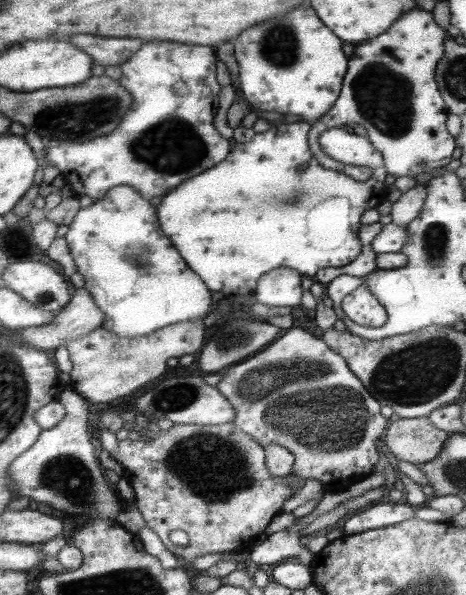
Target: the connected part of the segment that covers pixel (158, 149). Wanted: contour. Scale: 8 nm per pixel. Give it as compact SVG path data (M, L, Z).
M148 42L141 44L129 61L119 65L121 76L117 80L129 91L133 98L125 116L118 121L110 134L97 136L84 142L66 142L58 139L44 140L45 162L65 176L66 183L76 198L89 196L100 200L107 196L109 189L116 185L128 185L142 192L141 197L150 200L152 196L162 196L176 184L200 174L225 160L232 146L213 125L217 112L217 98L221 86L216 83L216 61L212 48L190 46L190 44L170 44L170 42Z

